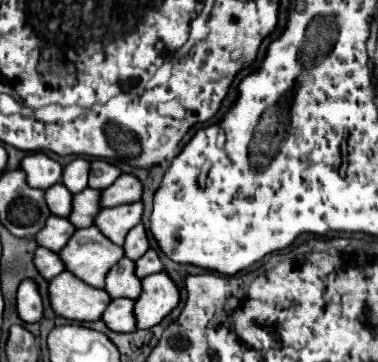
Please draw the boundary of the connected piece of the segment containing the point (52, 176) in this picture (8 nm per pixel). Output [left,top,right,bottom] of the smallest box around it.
[20,153,62,189]

